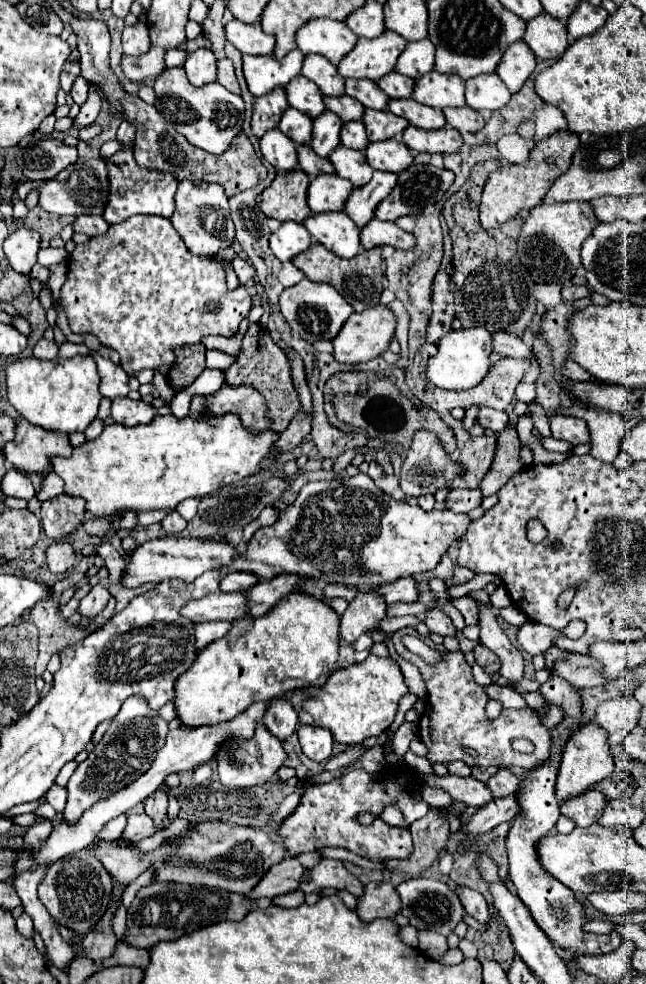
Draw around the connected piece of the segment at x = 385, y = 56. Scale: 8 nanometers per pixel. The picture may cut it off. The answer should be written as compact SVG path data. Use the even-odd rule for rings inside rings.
M385 30L377 38L359 38L353 52L339 62L339 74L343 78L369 78L377 82L395 68L405 46L407 40L391 30Z

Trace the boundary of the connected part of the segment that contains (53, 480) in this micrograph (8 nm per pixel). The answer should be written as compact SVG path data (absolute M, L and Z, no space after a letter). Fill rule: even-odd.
M49 472L49 474L43 478L43 482L41 482L41 490L37 490L35 496L37 496L39 502L45 502L45 500L49 500L49 498L61 494L61 492L63 492L61 478L59 478L55 472Z

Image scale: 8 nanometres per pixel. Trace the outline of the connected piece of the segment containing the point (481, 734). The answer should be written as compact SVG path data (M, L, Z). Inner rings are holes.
M405 628L405 630L397 630L391 636L395 650L401 658L413 662L423 676L423 682L427 686L427 708L421 716L419 722L419 740L427 746L429 754L429 762L451 762L451 760L463 760L465 764L469 764L471 768L487 768L487 766L497 766L497 768L509 768L509 766L523 766L523 768L537 768L541 764L545 764L545 760L549 760L551 756L551 734L545 728L545 724L541 722L539 712L533 710L503 710L499 714L499 718L489 720L485 714L485 704L487 704L487 696L483 692L483 686L479 686L473 680L471 668L467 666L463 652L449 652L443 646L433 644L427 636L421 636L415 628ZM405 634L413 634L417 638L421 638L425 644L429 644L435 650L441 650L445 654L443 662L439 662L437 666L429 666L425 664L417 654L411 654L403 644L401 644L401 636ZM515 738L527 738L535 744L535 752L533 754L519 754L511 748L511 740ZM467 750L475 750L477 756L473 758L471 754L467 754Z

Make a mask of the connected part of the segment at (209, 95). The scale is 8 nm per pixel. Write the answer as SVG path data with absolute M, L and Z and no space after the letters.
M167 68L163 74L157 76L155 84L157 102L155 108L165 116L167 122L175 126L179 134L183 134L193 146L207 150L211 154L221 154L229 146L229 140L241 130L245 108L241 96L231 94L225 90L219 82L205 84L205 86L193 86L183 68Z

